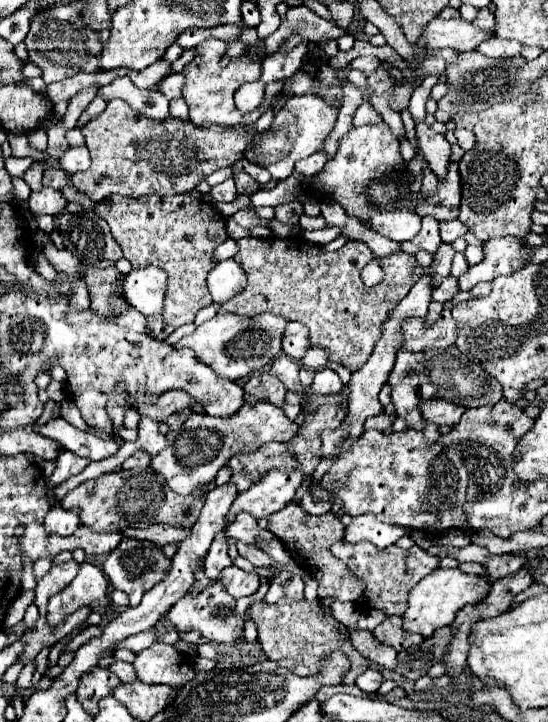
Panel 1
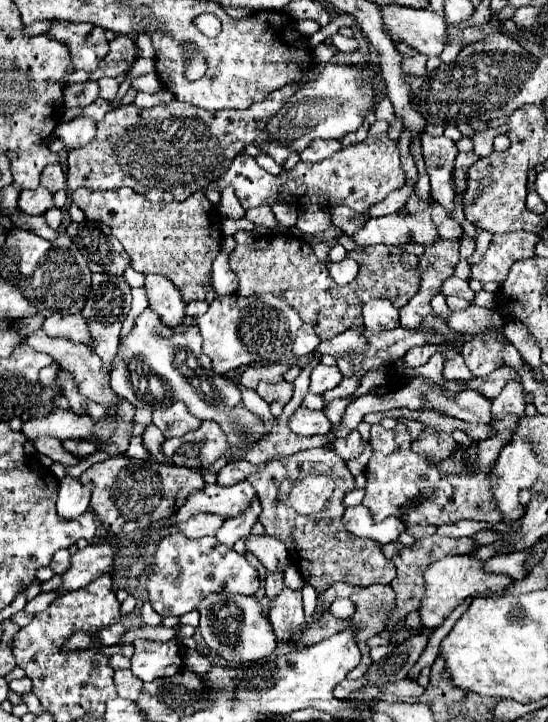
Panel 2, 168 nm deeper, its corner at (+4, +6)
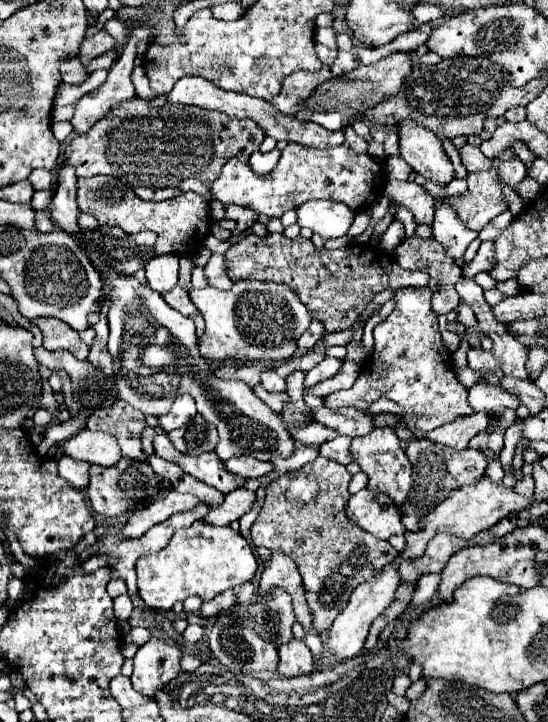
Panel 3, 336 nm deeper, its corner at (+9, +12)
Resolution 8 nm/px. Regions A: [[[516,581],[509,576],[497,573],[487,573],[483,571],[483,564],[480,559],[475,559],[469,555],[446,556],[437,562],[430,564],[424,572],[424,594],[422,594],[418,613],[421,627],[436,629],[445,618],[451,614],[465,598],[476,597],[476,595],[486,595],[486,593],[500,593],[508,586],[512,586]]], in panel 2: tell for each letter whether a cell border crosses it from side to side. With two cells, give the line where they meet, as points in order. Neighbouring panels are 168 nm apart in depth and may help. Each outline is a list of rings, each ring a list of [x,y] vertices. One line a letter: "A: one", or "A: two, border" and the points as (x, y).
A: one

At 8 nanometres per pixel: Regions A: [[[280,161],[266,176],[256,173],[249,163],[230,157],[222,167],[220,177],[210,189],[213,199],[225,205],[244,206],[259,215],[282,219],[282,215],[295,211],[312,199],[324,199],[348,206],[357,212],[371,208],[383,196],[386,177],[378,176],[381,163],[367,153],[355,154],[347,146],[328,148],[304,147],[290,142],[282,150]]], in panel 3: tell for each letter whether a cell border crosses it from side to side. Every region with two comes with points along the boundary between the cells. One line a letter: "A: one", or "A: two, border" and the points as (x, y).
A: one

